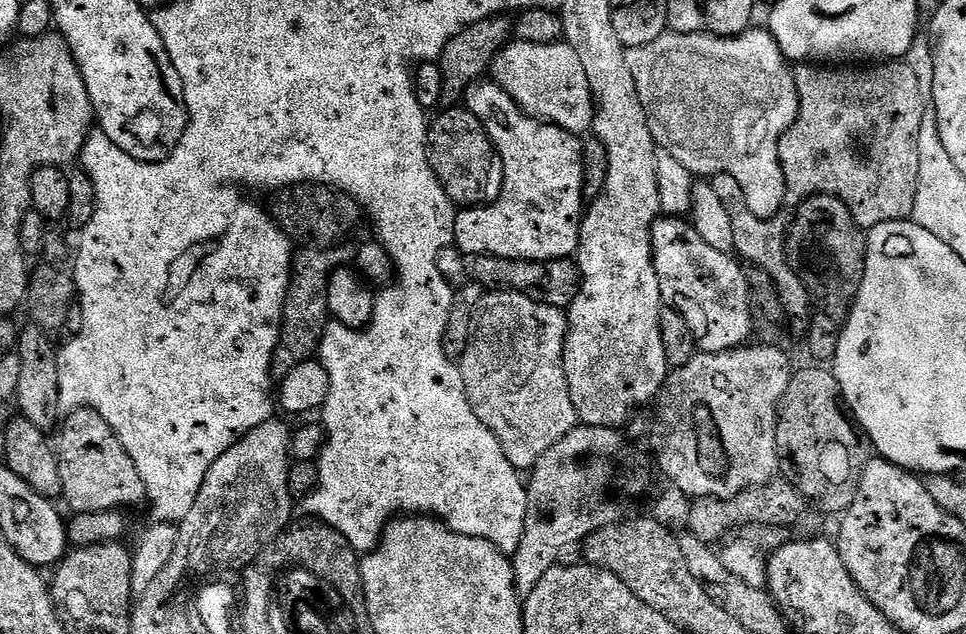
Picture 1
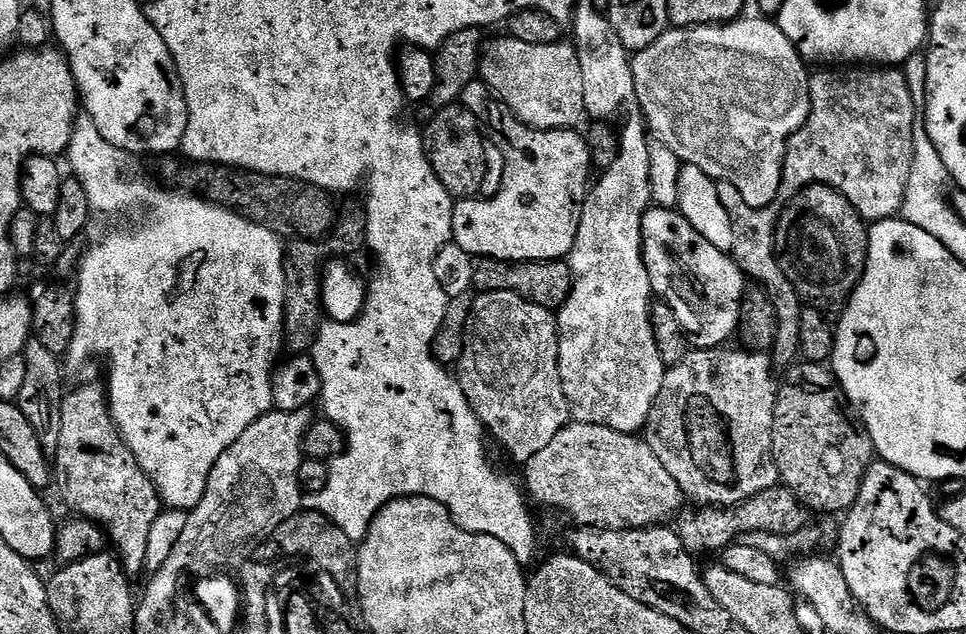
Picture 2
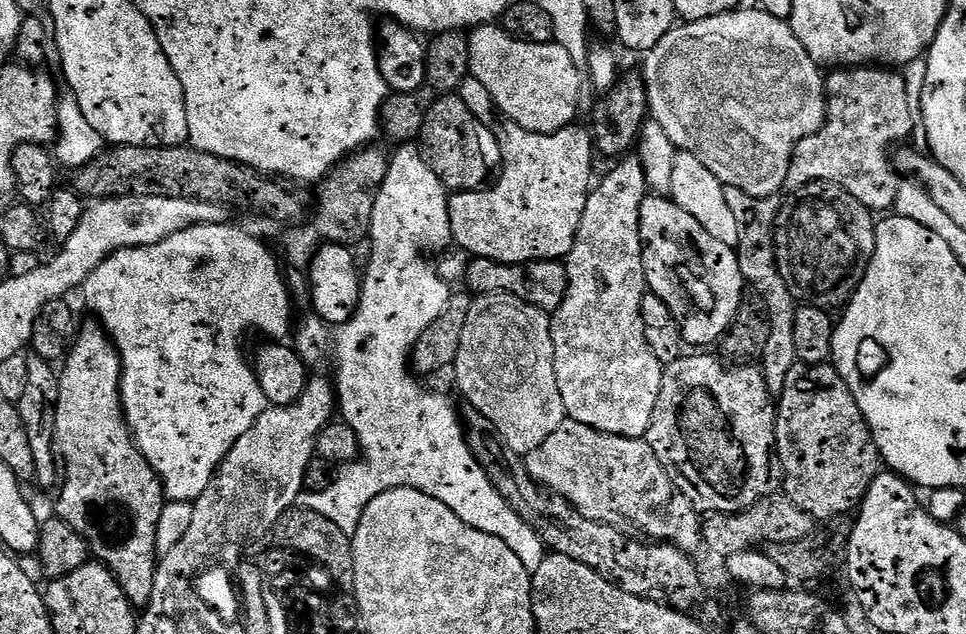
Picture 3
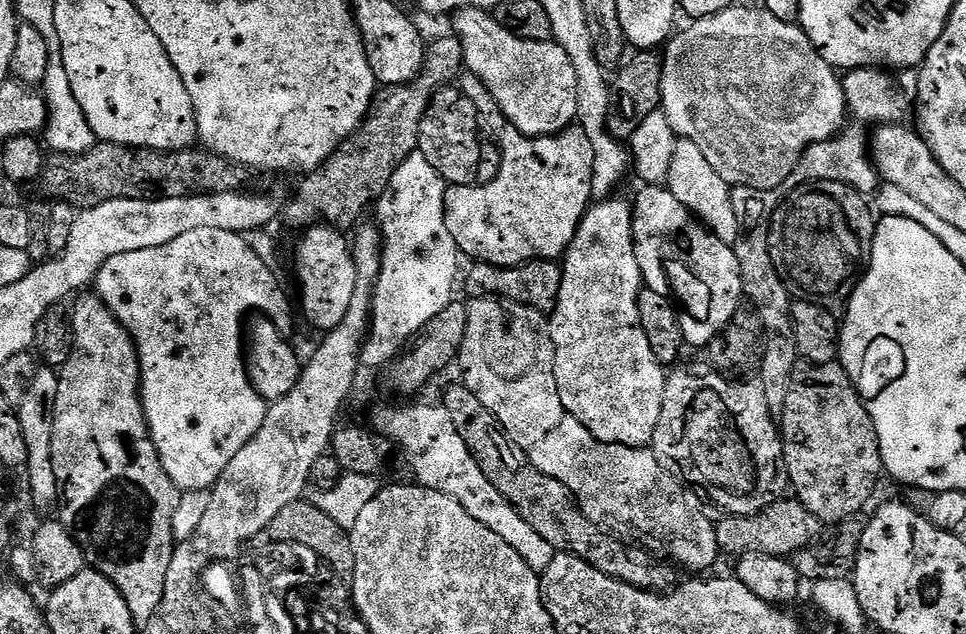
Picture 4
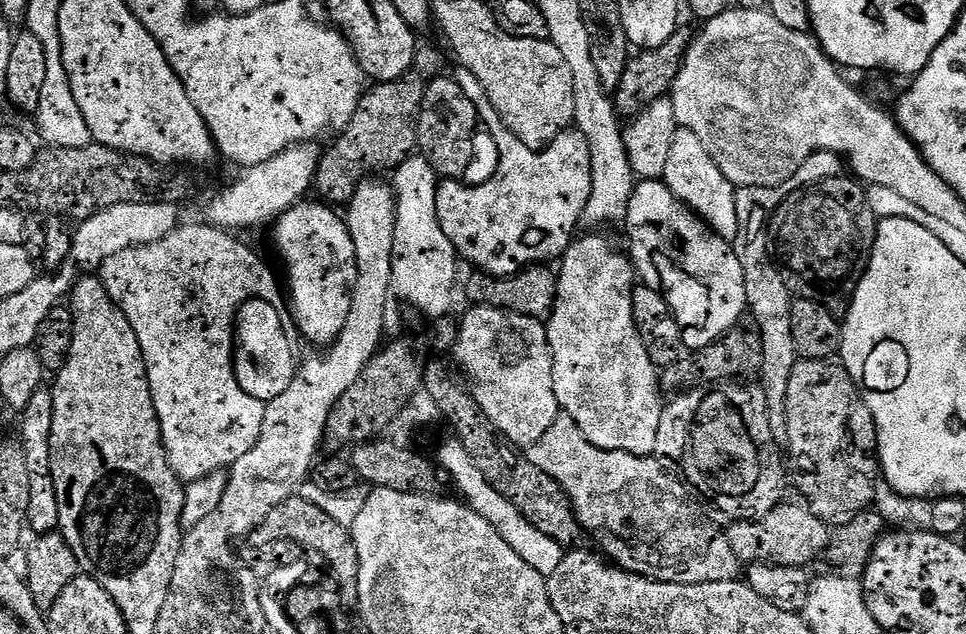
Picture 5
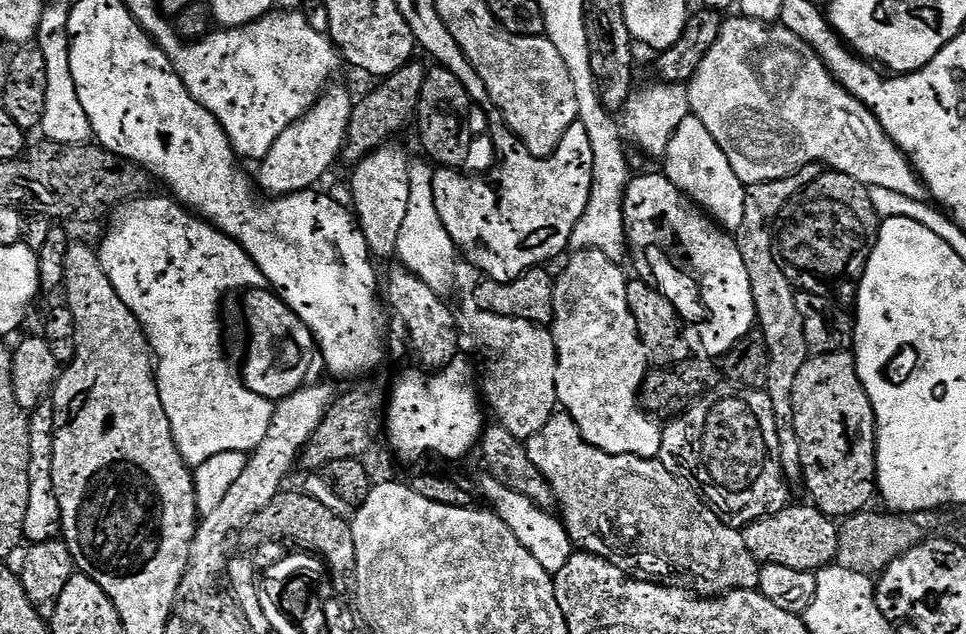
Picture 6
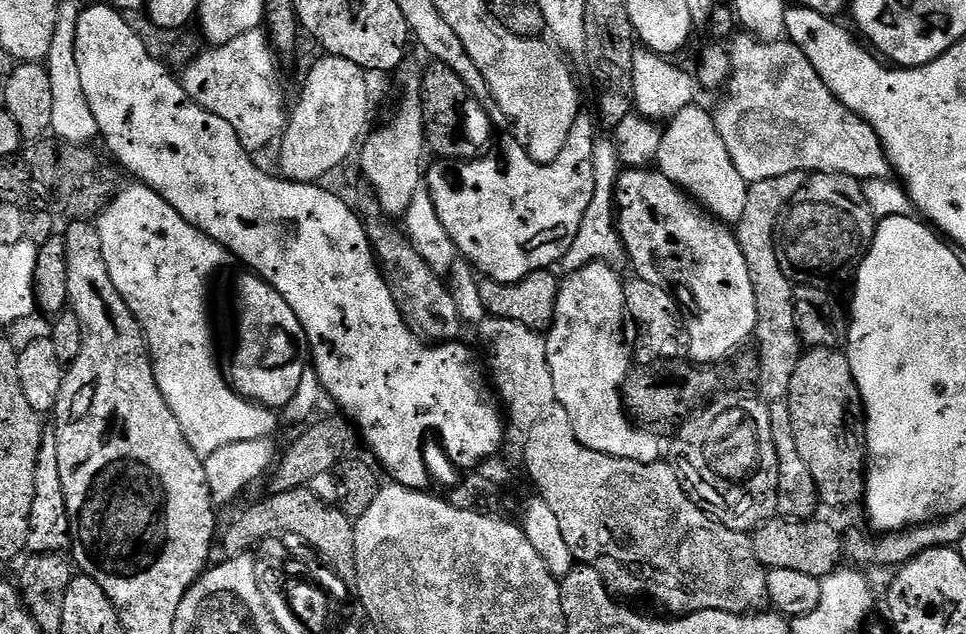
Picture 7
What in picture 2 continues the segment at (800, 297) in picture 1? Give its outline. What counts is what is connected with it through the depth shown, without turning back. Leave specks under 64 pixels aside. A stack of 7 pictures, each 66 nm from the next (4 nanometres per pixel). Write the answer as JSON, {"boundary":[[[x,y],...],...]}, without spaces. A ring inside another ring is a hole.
{"boundary":[[[782,174],[782,182],[775,202],[765,208],[751,208],[746,206],[742,194],[738,194],[738,190],[730,186],[730,182],[721,180],[718,183],[718,198],[722,198],[722,206],[726,206],[726,214],[730,214],[730,222],[734,222],[734,246],[730,255],[745,277],[763,288],[770,302],[774,302],[774,314],[778,314],[778,334],[770,355],[773,365],[780,370],[793,367],[800,356],[802,314],[805,305],[794,290],[790,278],[786,278],[780,265],[780,257],[776,255],[776,227],[785,204],[790,203],[799,192],[797,188],[788,188],[788,176]]]}

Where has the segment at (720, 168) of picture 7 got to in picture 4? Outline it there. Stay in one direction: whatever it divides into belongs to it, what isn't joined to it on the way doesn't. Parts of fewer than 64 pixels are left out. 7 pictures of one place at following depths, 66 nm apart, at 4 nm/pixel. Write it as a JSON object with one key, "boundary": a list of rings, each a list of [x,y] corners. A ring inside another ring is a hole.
{"boundary":[[[677,139],[666,186],[672,191],[674,198],[678,198],[678,202],[682,202],[682,206],[686,206],[686,210],[690,210],[709,232],[713,232],[722,242],[735,245],[740,233],[740,223],[734,202],[730,202],[732,188],[718,174],[718,170],[714,170],[714,166],[706,162],[706,154],[702,154],[702,150],[694,146],[694,142]]]}

